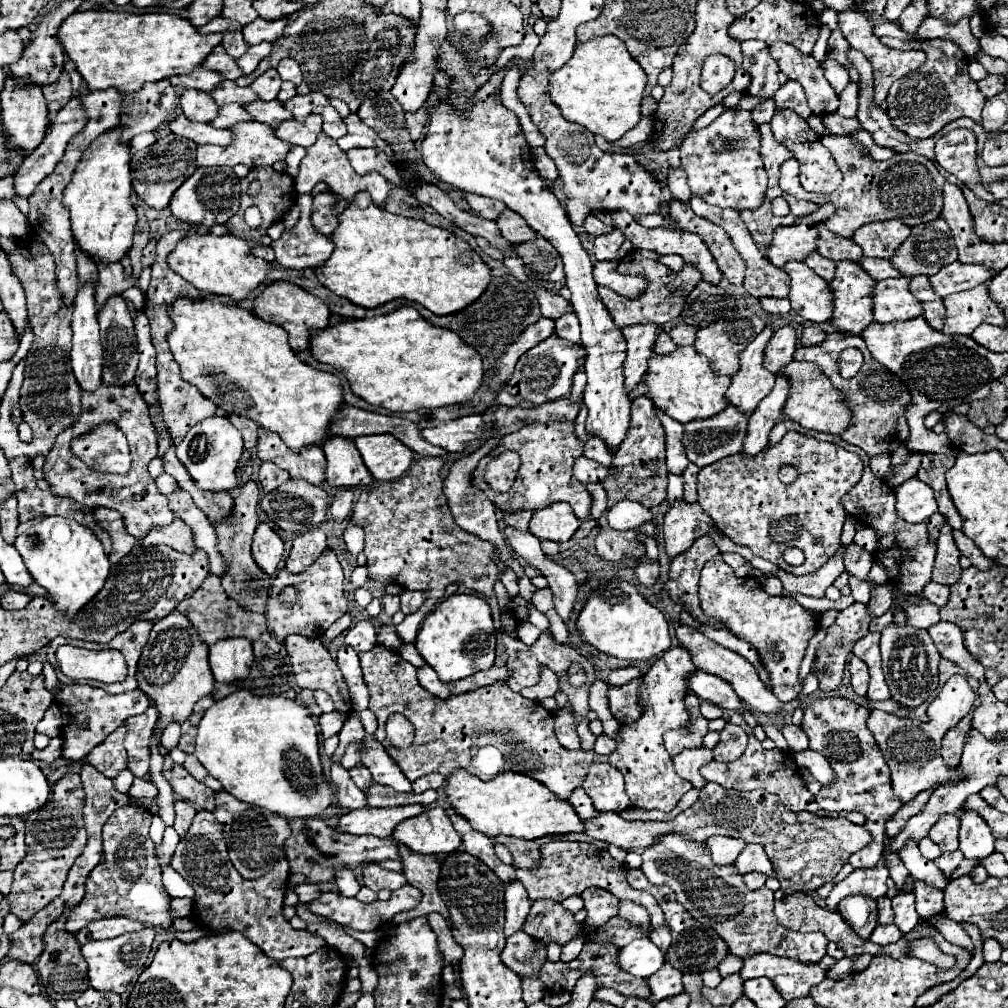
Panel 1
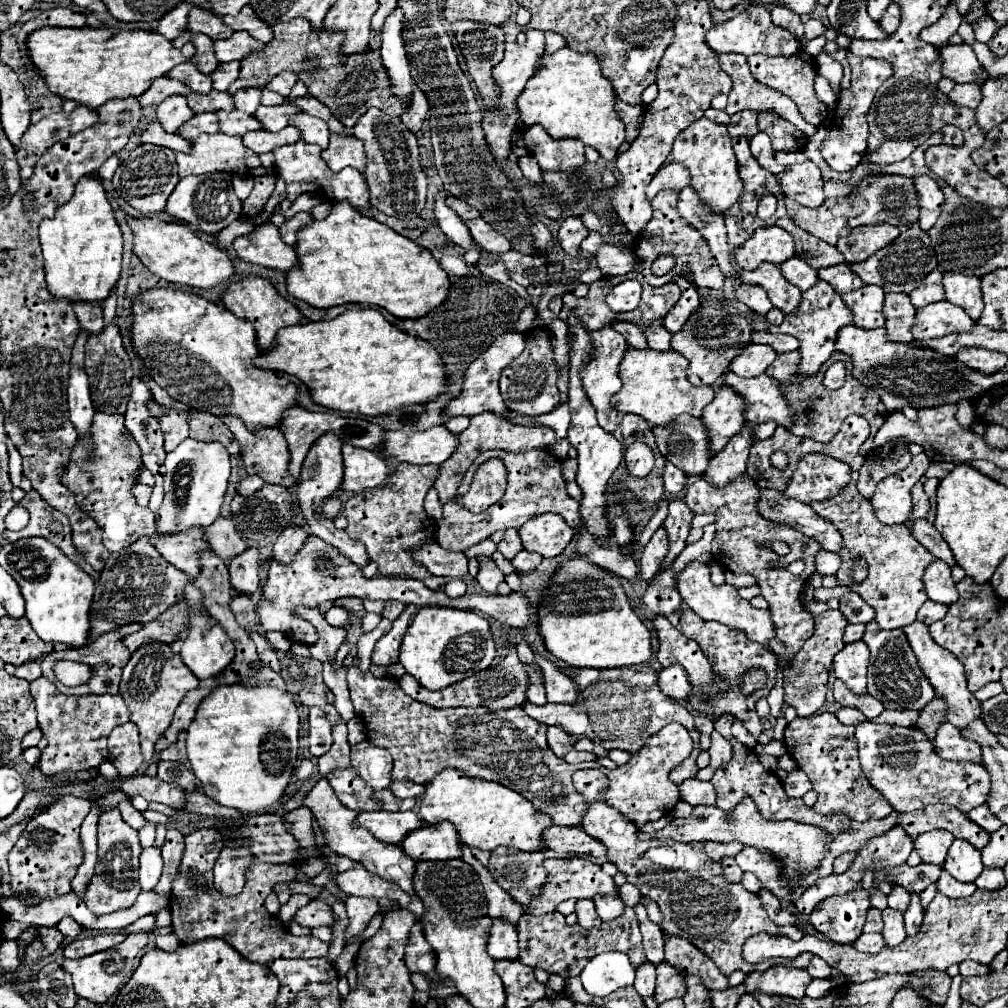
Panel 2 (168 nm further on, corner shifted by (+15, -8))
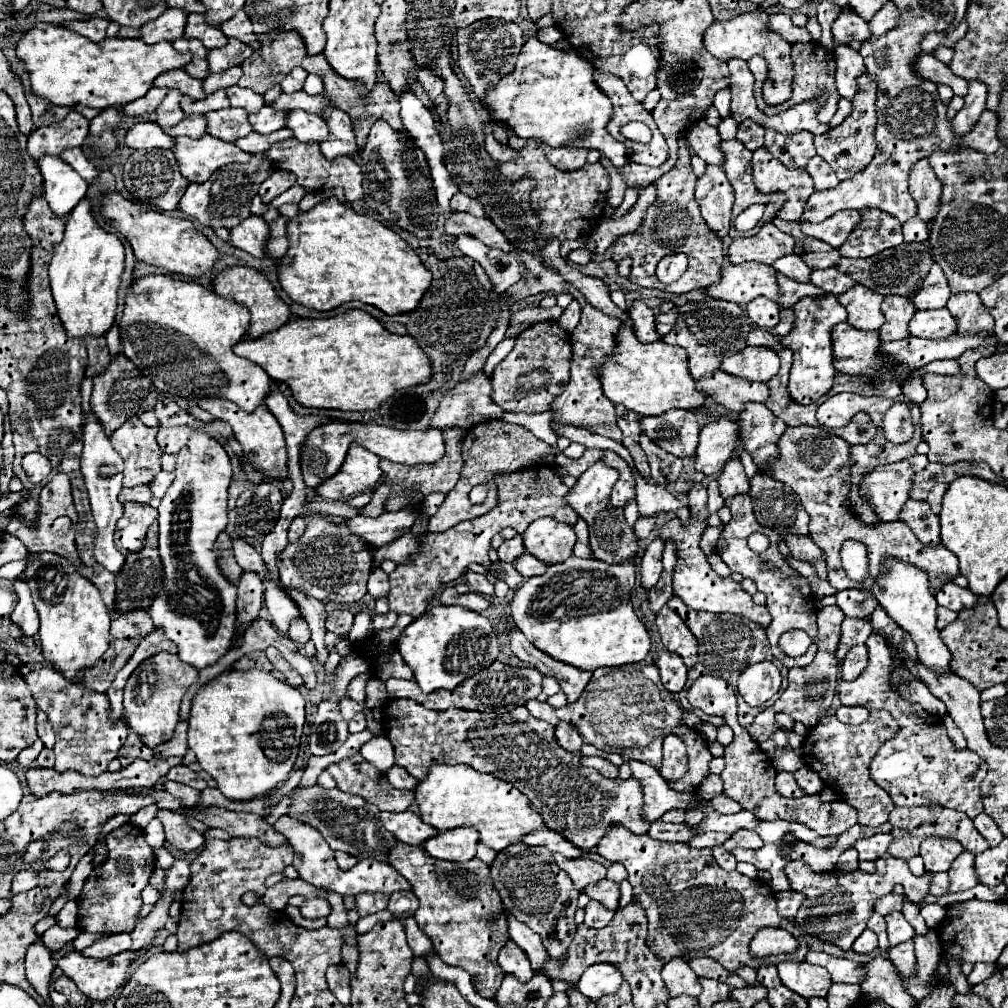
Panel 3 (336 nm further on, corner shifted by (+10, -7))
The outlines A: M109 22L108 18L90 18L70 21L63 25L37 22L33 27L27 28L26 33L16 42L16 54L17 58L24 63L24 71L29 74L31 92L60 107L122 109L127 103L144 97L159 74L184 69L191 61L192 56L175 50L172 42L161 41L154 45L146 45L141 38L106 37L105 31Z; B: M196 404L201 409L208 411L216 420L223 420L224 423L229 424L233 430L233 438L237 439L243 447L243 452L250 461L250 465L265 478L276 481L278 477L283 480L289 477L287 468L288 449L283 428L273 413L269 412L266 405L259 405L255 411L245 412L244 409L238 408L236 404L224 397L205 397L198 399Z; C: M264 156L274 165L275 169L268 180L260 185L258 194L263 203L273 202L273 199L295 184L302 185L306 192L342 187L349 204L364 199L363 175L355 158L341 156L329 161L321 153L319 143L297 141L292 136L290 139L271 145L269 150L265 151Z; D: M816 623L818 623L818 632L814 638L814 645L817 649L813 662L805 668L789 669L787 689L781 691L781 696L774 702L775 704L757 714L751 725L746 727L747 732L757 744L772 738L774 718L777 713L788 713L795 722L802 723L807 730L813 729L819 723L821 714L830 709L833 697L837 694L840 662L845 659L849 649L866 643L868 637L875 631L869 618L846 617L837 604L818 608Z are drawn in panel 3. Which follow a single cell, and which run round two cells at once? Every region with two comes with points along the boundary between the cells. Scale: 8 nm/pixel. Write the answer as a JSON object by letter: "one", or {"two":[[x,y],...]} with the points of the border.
{"A":{"two":[[63,25],[94,42],[106,38]]},"B":"one","C":{"two":[[275,169],[291,171],[296,183]]},"D":{"two":[[845,616],[840,624],[840,635],[835,650],[835,657],[840,661]]}}

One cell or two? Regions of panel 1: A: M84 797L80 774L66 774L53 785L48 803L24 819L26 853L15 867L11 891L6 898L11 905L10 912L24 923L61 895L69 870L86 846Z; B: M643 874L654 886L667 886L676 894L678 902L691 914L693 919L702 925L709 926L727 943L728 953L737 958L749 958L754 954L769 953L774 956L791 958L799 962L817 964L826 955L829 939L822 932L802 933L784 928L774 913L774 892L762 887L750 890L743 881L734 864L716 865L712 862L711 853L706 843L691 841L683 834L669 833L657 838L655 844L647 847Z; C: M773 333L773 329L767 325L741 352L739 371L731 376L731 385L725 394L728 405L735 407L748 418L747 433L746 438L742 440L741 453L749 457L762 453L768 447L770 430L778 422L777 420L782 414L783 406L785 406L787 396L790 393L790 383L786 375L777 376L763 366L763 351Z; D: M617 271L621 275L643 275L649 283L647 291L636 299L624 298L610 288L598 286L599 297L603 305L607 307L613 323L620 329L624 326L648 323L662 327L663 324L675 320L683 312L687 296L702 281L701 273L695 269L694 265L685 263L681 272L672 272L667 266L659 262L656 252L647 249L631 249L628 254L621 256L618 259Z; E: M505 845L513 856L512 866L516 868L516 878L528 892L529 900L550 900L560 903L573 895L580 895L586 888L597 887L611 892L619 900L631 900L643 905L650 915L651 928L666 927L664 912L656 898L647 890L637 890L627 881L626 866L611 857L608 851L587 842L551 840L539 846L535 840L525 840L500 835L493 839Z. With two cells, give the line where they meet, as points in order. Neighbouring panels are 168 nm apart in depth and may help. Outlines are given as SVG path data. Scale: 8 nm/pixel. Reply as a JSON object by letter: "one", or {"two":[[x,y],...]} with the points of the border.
{"A":"one","B":"one","C":{"two":[[777,376],[770,392],[755,407],[748,419]]},"D":"one","E":{"two":[[541,846],[539,860],[534,869],[516,869]]}}

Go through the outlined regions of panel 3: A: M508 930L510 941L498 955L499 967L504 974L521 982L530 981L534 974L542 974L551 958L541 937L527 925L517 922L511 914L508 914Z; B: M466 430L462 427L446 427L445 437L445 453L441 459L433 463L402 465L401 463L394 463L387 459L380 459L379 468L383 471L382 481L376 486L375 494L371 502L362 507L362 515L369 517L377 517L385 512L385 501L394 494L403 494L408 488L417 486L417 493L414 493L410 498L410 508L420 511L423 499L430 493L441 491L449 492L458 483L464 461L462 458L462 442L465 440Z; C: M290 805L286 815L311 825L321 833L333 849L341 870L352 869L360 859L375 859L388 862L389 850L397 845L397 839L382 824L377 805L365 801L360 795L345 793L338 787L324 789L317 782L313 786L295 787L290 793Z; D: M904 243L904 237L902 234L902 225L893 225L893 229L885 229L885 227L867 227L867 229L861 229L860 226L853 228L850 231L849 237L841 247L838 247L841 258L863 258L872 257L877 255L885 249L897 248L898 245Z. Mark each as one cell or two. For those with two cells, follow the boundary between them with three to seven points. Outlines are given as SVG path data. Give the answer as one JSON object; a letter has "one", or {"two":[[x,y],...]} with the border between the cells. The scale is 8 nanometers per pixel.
{"A":{"two":[[510,940],[524,953],[533,974]]},"B":"one","C":{"two":[[333,851],[342,850],[359,859]]},"D":"one"}

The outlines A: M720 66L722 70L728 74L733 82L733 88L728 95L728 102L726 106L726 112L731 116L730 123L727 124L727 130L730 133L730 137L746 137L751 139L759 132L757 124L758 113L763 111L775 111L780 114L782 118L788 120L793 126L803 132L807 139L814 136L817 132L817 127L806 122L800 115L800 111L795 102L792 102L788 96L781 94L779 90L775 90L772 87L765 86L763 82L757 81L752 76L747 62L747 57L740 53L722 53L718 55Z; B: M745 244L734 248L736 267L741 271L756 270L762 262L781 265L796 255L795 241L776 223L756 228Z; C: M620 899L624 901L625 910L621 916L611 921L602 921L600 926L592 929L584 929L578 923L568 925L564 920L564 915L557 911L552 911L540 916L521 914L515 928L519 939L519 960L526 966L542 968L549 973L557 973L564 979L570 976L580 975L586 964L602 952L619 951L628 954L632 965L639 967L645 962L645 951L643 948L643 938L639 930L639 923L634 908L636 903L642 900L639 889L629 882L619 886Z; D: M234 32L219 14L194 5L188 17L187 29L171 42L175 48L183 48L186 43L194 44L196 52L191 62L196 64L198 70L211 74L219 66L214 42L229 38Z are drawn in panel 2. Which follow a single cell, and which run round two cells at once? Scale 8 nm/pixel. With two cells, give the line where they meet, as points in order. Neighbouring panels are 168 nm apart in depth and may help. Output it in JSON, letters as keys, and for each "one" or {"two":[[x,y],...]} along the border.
{"A":{"two":[[757,113],[753,109],[742,109],[731,117]]},"B":"one","C":"one","D":{"two":[[186,29],[196,33],[207,34],[214,41]]}}

